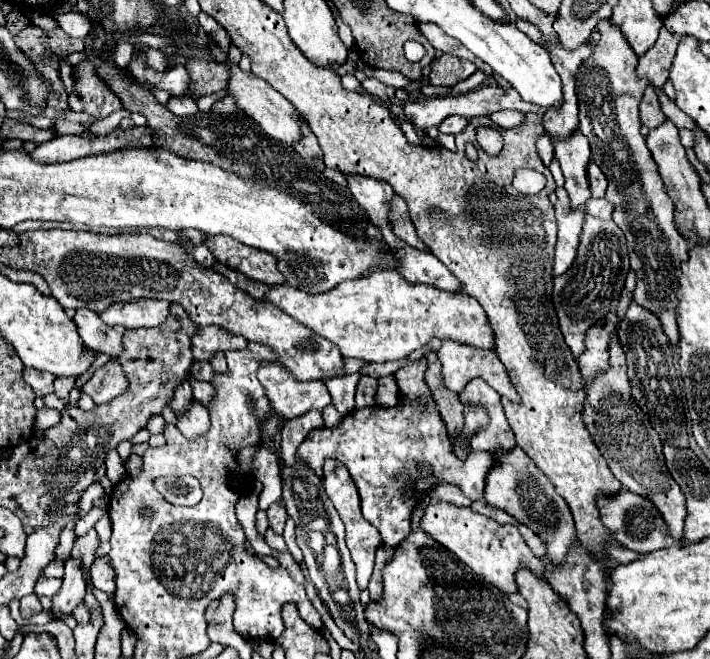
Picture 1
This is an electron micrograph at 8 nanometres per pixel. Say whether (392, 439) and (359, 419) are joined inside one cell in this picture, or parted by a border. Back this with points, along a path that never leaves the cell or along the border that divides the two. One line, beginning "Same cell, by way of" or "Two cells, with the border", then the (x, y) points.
Same cell, by way of (373, 430)

